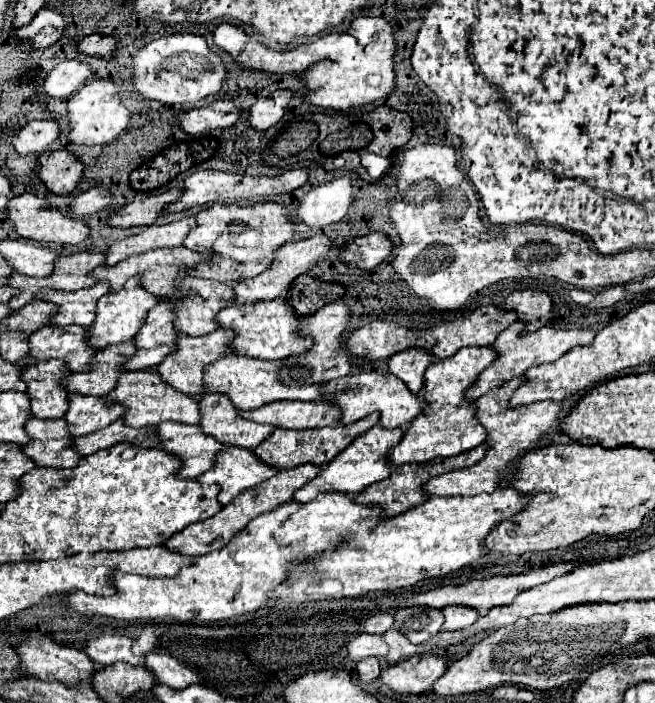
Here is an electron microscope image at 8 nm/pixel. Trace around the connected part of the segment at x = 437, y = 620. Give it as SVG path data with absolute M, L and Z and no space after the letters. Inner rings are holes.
M408 606L396 610L394 618L396 618L394 628L402 630L402 634L406 634L406 638L410 638L410 642L414 644L428 642L442 630L444 624L442 610L428 606Z

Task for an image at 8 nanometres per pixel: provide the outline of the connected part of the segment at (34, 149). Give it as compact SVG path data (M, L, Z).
M54 120L46 122L28 122L24 128L20 128L14 138L12 146L16 154L26 156L26 154L40 154L48 150L48 146L58 138L60 126Z

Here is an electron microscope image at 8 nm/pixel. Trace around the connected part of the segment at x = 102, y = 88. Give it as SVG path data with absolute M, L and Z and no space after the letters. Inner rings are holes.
M92 80L90 84L82 86L72 98L68 100L66 116L68 116L68 142L76 146L96 146L106 144L116 138L120 132L128 128L130 112L120 102L120 84L112 80Z

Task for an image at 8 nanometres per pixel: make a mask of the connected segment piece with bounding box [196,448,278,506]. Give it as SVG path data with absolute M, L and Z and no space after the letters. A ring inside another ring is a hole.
M222 448L216 458L214 466L198 476L196 480L200 484L216 484L220 488L218 492L218 502L226 506L236 494L244 492L246 488L252 488L254 484L260 484L274 476L278 470L272 466L266 466L260 462L252 450L226 450Z

